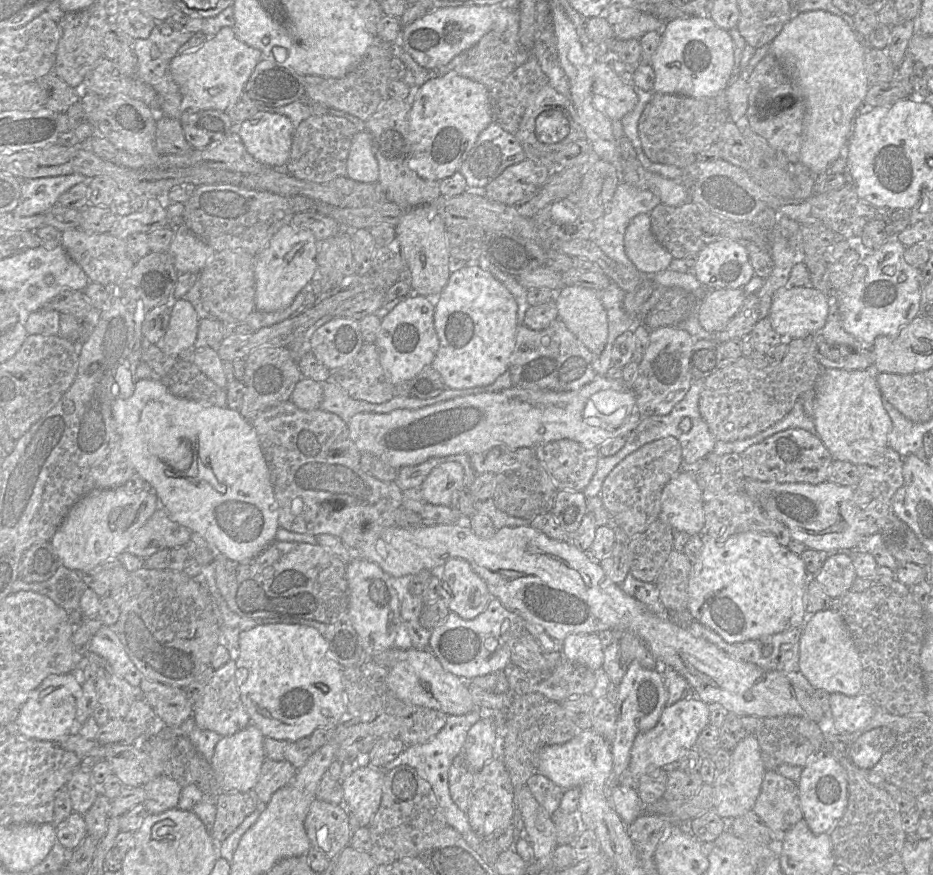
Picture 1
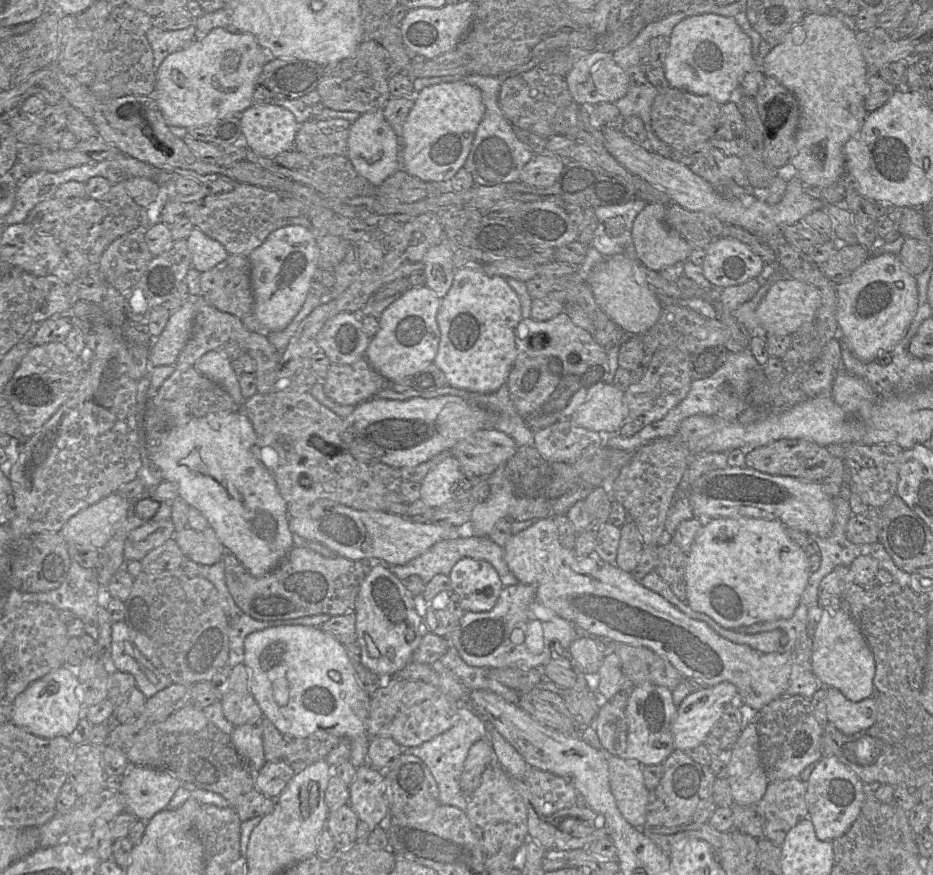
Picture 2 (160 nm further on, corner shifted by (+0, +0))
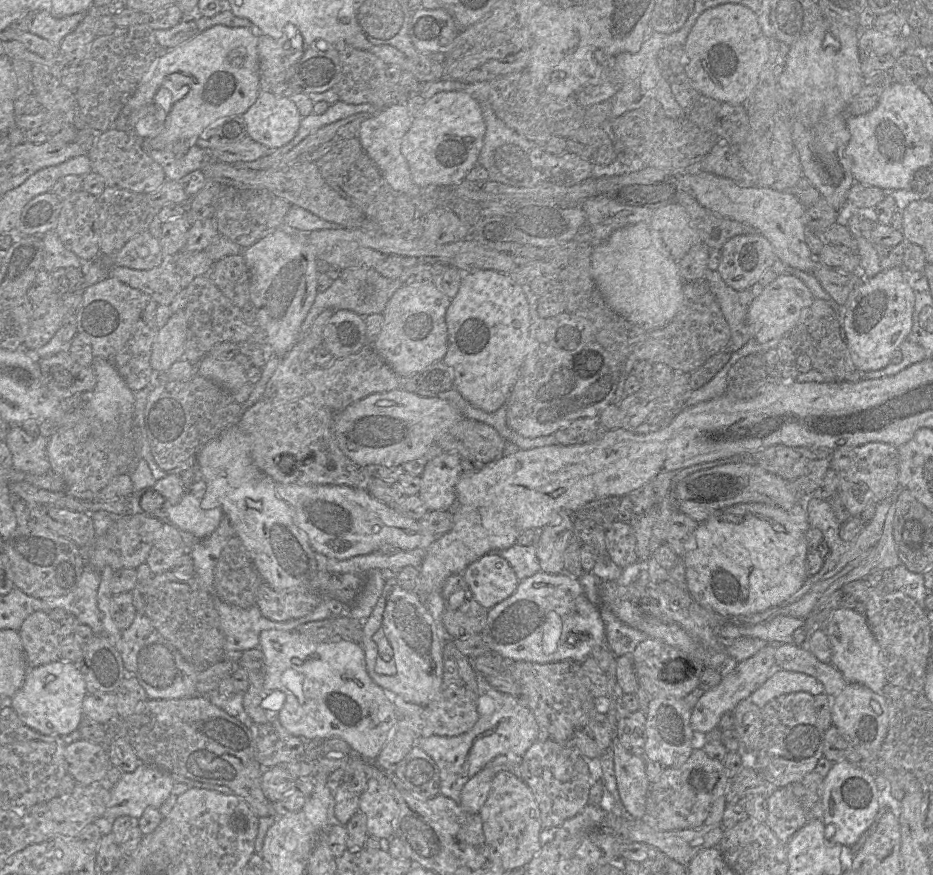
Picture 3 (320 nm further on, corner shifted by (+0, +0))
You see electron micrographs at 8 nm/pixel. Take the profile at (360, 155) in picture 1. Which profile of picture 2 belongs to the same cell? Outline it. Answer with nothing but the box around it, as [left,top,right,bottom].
[347,110,401,186]

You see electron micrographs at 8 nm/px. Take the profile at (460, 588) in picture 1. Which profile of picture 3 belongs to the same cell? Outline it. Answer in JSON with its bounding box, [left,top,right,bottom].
[462,553,519,610]

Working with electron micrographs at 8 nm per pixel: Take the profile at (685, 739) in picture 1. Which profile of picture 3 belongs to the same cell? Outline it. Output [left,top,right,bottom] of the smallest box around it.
[690,644,780,734]

